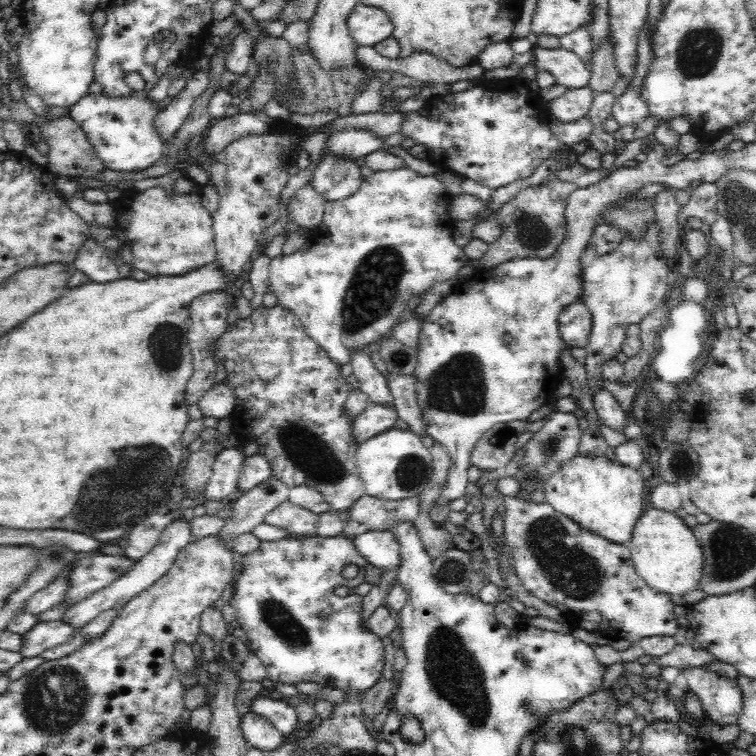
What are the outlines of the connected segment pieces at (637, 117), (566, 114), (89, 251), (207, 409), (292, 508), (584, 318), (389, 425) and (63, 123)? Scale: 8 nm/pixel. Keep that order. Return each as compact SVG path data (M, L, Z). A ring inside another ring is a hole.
M633 78L627 80L626 90L617 97L611 117L616 120L619 128L624 128L624 126L636 128L642 120L649 118L648 107L641 98L641 93L634 87Z
M588 83L580 88L567 88L562 96L550 102L550 114L565 123L576 122L587 117L594 96L594 90Z
M92 238L86 240L80 248L75 258L75 269L88 276L90 281L98 284L118 280L118 269L114 265L114 260L110 257L109 251L100 246Z
M222 383L202 395L202 398L196 404L197 412L202 417L210 416L210 418L221 421L229 418L232 414L234 401L233 389Z
M286 500L264 516L263 523L282 529L294 537L313 535L318 514Z
M578 301L566 303L558 314L560 338L571 348L585 348L589 343L591 314L585 305Z
M369 402L367 407L355 417L354 430L352 430L354 439L357 442L366 442L369 438L394 428L398 419L398 413L392 405Z
M67 112L60 117L42 122L37 127L40 132L39 138L48 144L49 153L46 167L54 176L74 177L78 174L93 178L98 171L105 169L94 149L88 144L82 129L69 117Z

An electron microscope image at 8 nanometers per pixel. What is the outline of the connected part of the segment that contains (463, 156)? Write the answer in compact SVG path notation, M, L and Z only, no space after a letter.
M516 77L511 79L502 80L501 82L483 82L480 84L472 85L470 88L463 91L450 91L445 96L440 97L436 101L427 101L426 105L416 112L404 112L399 124L399 133L403 140L412 140L414 144L418 146L424 146L427 150L427 156L431 163L437 168L455 173L463 179L470 179L477 182L478 185L484 185L491 190L504 188L516 180L526 180L530 178L552 154L558 151L560 141L556 139L550 126L548 126L548 113L545 111L544 106L538 98L538 91L530 90L530 87L526 84L526 81L522 77Z

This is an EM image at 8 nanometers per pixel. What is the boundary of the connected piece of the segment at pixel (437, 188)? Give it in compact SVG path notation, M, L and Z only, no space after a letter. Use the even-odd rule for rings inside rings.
M409 168L374 172L348 198L325 202L320 234L326 238L312 240L312 252L297 251L270 261L268 291L274 291L277 303L301 320L305 333L322 346L330 358L340 366L346 364L351 352L375 346L391 331L404 316L412 297L422 296L434 284L455 279L458 268L469 262L452 237L456 220L448 213L451 197L435 176L422 177Z

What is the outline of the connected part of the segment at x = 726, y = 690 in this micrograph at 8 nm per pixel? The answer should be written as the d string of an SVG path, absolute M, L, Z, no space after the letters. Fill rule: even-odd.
M686 665L681 673L687 680L689 692L702 703L705 717L717 729L738 723L743 698L735 678L716 673L706 665Z

